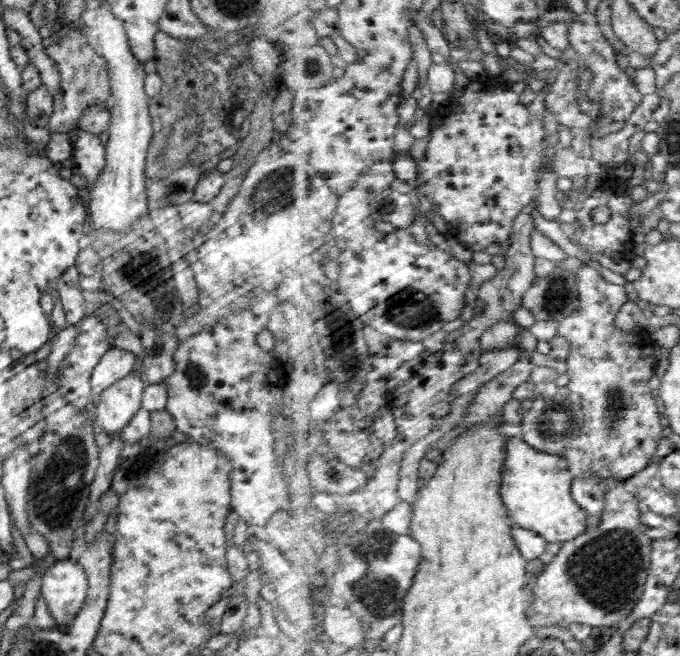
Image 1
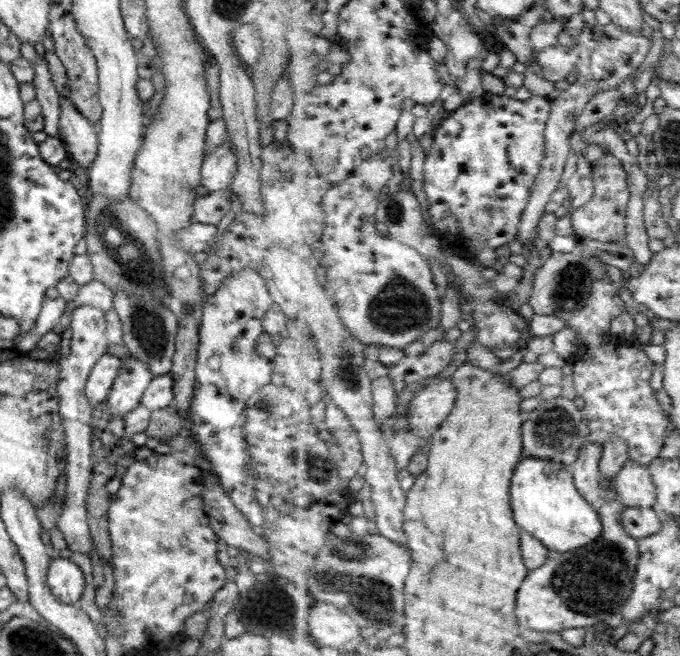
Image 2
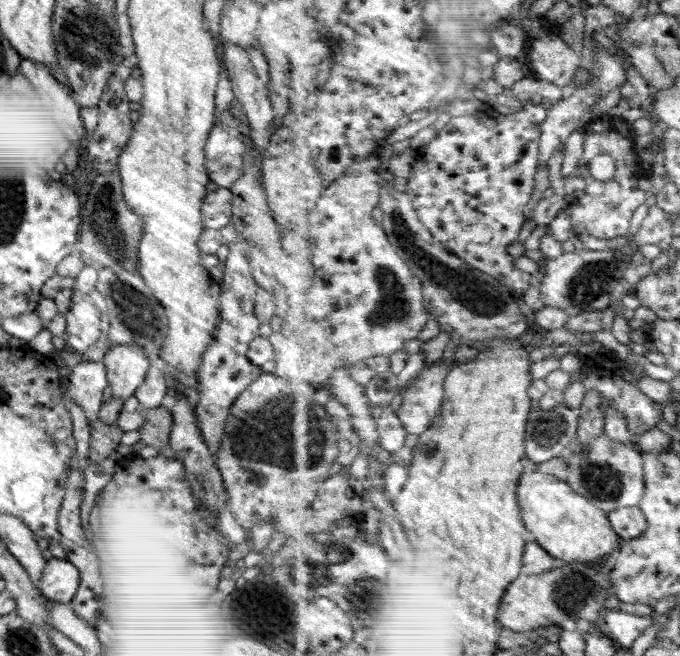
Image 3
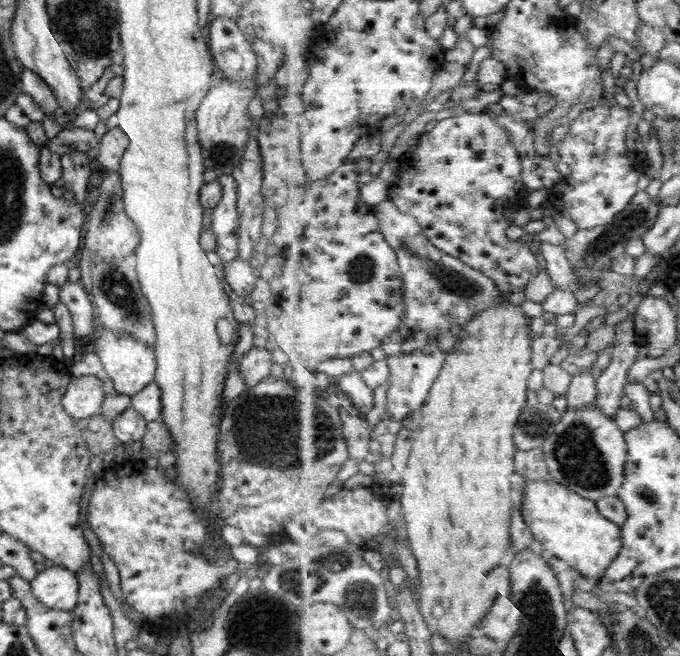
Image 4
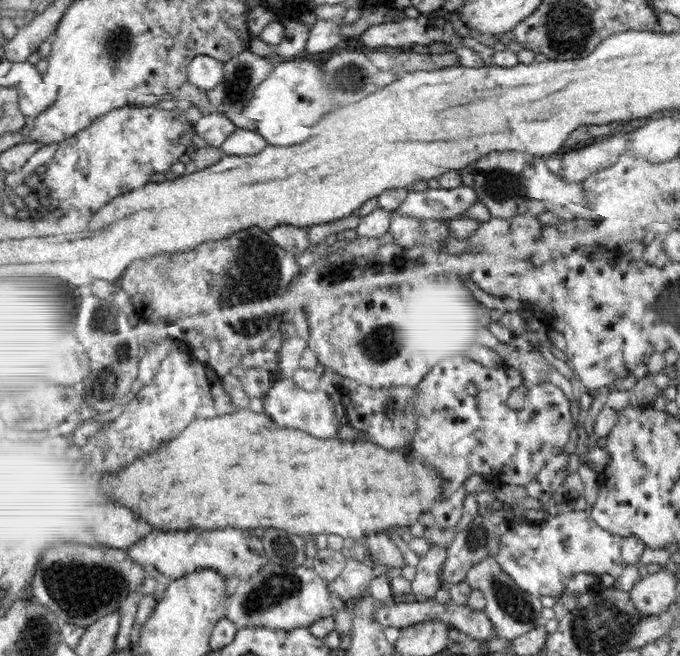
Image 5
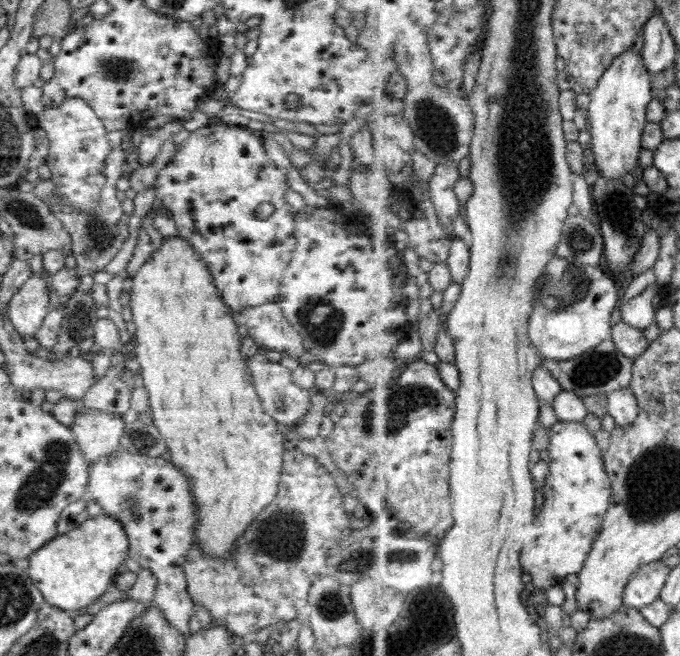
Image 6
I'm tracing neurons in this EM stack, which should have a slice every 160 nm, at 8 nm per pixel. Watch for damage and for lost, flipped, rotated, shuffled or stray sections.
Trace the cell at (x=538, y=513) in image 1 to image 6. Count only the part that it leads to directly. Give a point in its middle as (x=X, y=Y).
(x=72, y=570)

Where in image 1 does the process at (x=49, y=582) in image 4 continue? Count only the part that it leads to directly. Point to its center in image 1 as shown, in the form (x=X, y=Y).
(x=64, y=584)

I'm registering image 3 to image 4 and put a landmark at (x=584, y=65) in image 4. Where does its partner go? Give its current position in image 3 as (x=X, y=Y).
(x=591, y=74)

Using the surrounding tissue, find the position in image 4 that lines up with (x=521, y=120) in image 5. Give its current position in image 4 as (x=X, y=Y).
(x=172, y=90)

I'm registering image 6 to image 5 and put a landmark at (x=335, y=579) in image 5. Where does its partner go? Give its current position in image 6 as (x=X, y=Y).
(x=98, y=394)

